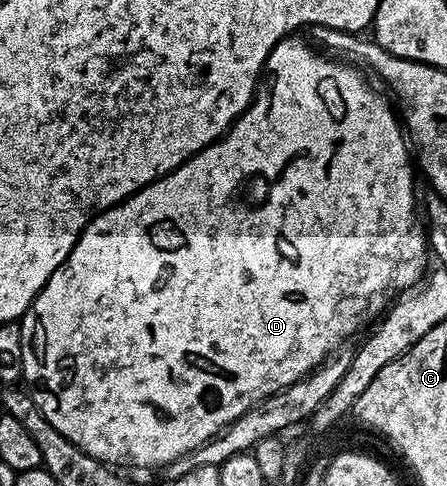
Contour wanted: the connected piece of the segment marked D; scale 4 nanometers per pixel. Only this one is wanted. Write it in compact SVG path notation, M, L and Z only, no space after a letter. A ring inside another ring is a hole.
M297 34L286 35L284 40L280 40L269 51L269 57L265 60L263 75L257 85L257 94L253 101L249 103L249 109L231 125L228 132L221 139L216 140L214 144L208 144L206 148L199 150L191 158L187 158L187 162L183 162L177 168L168 169L164 176L159 177L155 182L151 182L146 188L140 188L133 196L128 196L121 203L116 204L114 208L109 208L106 212L100 213L90 220L89 225L81 231L81 236L75 242L71 254L58 266L55 274L51 274L51 278L43 286L43 290L34 298L33 305L28 308L19 321L21 337L23 338L23 380L32 389L31 395L35 406L39 406L43 418L47 418L47 422L51 422L51 426L55 426L55 430L59 430L59 434L63 434L63 438L67 438L72 444L79 446L79 450L91 454L95 459L101 460L107 465L130 464L133 468L158 467L157 469L160 469L164 465L175 462L175 458L183 458L183 454L203 446L207 441L213 439L215 434L222 432L228 424L235 422L235 418L239 418L244 412L251 410L251 406L255 406L263 398L274 396L275 393L283 391L287 386L291 386L311 375L324 360L328 360L332 353L338 351L344 345L341 343L348 336L353 336L360 330L361 319L372 308L382 307L381 309L384 309L390 298L396 297L404 292L406 288L416 288L418 284L422 283L423 277L426 275L427 232L422 225L421 228L417 225L417 216L419 220L419 196L417 200L417 192L413 189L415 168L411 163L411 152L407 147L402 125L399 123L398 117L397 120L393 117L392 106L385 101L386 93L384 91L381 91L382 93L376 92L365 81L366 73L360 67L354 66L344 59L334 58L332 55L318 50L308 39L306 39L307 41L300 40L299 37L300 35Z

